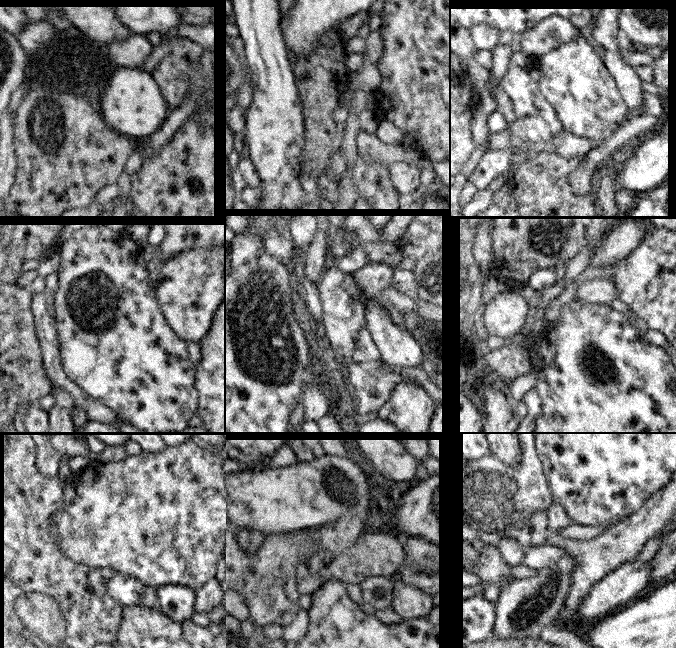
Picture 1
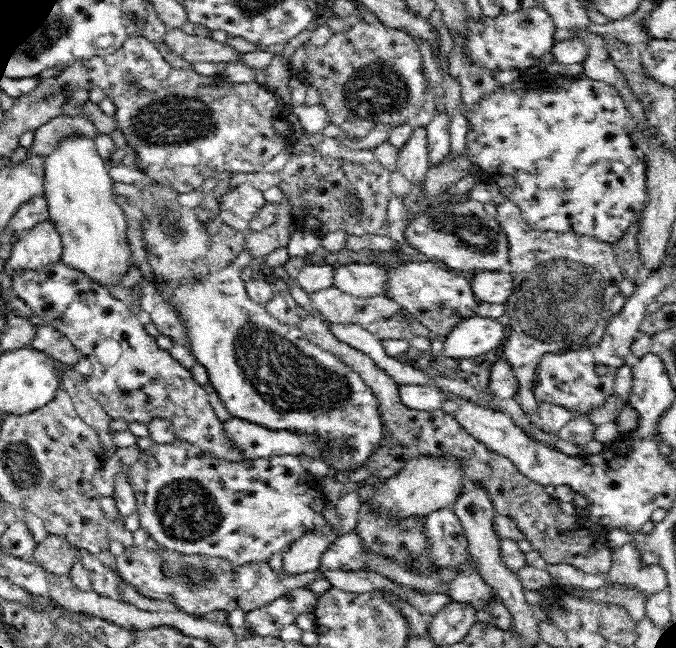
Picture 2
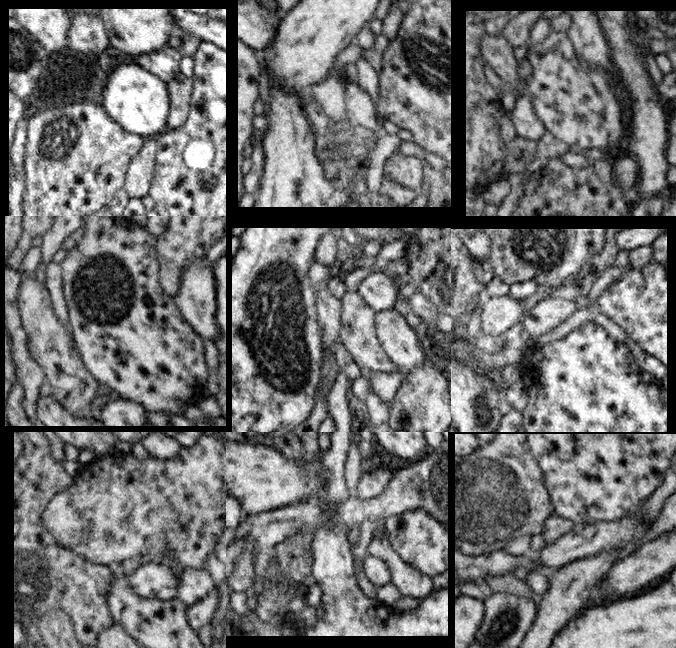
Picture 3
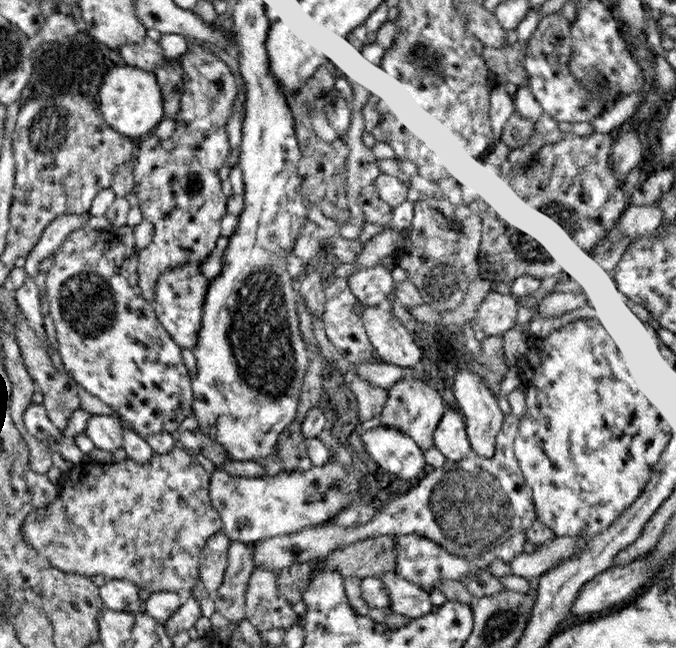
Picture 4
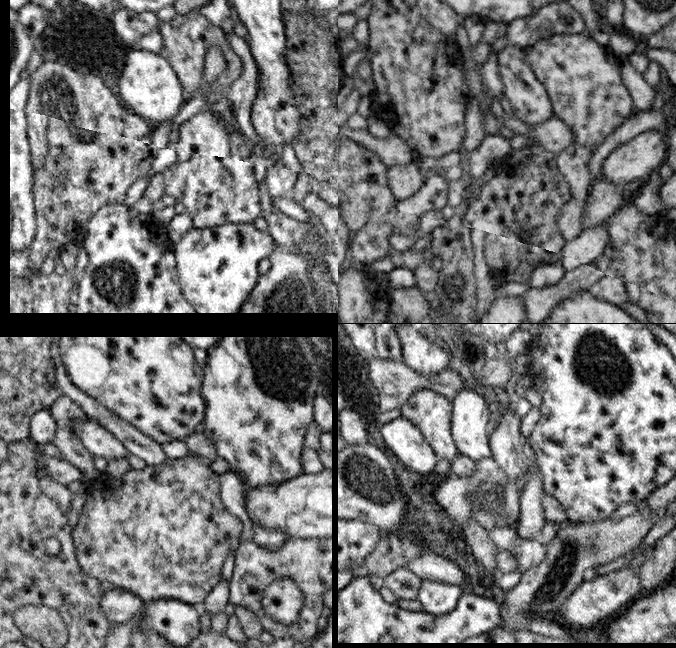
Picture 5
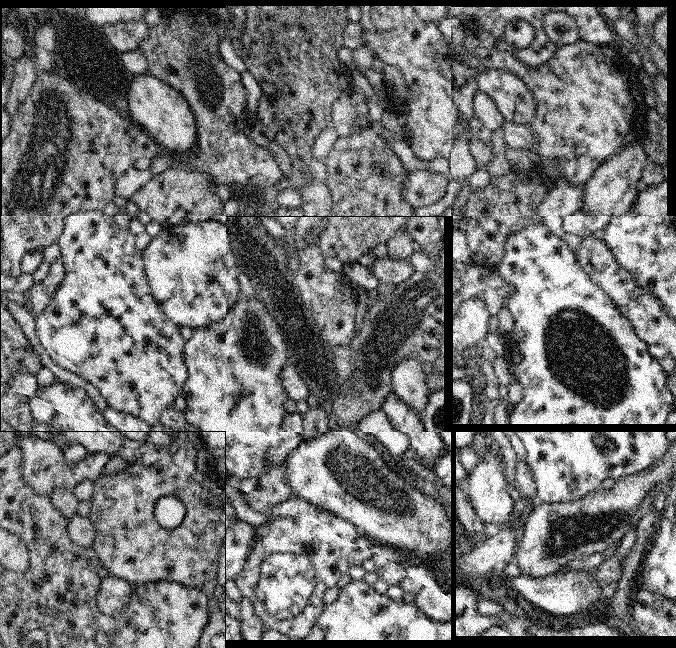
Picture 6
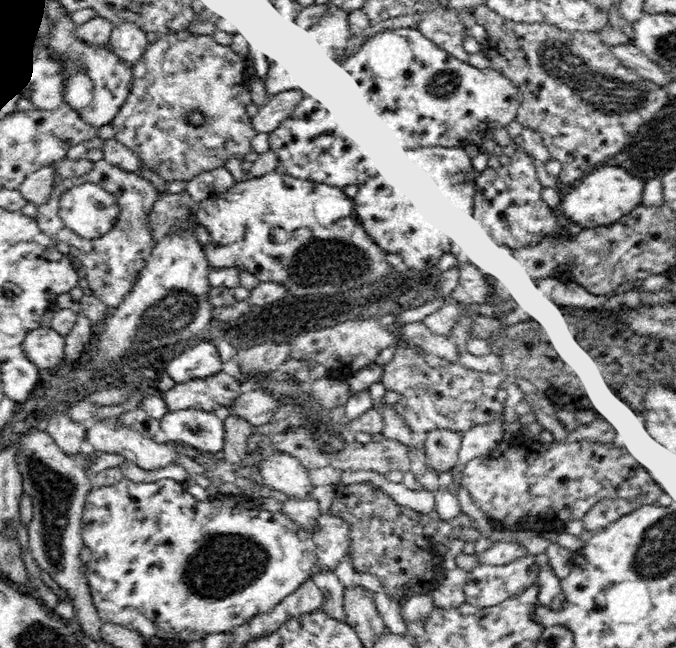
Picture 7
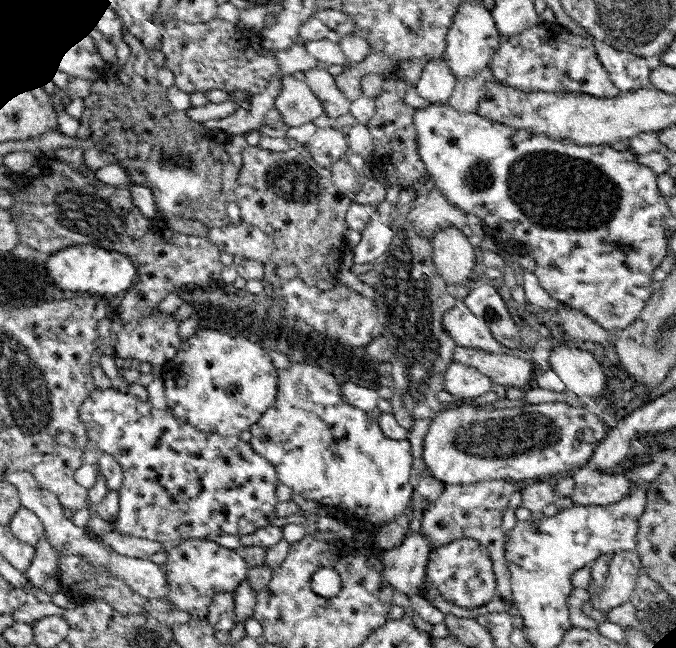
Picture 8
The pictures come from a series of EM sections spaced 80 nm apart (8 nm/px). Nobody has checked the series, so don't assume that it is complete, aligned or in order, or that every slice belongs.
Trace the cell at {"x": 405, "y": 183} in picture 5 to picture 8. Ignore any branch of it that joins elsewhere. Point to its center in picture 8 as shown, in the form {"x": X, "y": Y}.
{"x": 328, "y": 145}

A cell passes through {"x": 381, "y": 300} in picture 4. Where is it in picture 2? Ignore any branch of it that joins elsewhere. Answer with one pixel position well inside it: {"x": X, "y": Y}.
{"x": 318, "y": 273}

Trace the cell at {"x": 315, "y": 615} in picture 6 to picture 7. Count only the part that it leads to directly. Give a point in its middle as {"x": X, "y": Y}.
{"x": 112, "y": 263}

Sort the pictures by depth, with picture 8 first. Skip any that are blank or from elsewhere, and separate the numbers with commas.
8, 6, 7, 5, 1, 4, 3, 2

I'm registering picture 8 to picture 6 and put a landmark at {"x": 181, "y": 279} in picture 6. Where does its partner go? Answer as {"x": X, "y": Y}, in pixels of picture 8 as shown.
{"x": 207, "y": 395}

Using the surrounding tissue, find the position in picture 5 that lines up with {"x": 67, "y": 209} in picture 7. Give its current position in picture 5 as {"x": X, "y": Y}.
{"x": 286, "y": 623}

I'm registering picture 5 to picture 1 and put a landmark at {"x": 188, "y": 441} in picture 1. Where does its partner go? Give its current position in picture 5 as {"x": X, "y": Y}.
{"x": 190, "y": 455}

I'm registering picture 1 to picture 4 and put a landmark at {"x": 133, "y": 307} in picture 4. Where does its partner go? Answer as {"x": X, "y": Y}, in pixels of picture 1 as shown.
{"x": 141, "y": 307}

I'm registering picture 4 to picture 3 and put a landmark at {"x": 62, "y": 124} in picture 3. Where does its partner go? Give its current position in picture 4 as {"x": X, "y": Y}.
{"x": 47, "y": 121}

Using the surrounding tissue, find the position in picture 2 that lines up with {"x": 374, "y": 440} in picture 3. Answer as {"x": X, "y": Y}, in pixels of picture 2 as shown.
{"x": 467, "y": 361}

